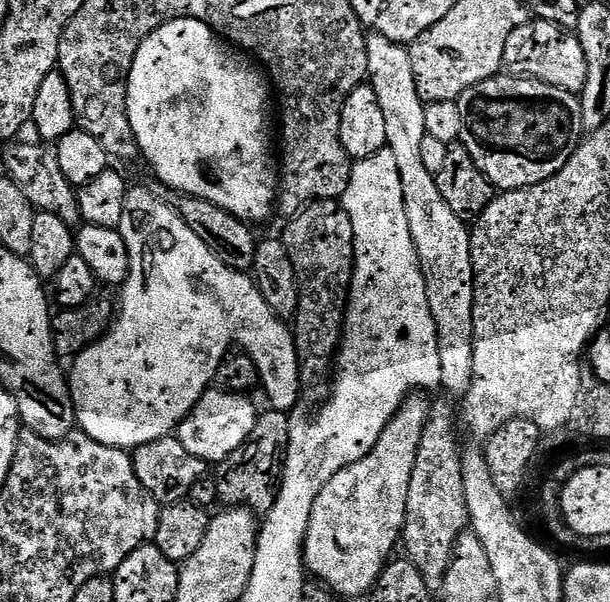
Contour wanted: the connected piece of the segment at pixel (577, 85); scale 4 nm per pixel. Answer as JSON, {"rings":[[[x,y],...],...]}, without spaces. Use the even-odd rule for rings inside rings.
{"rings":[[[531,21],[515,31],[506,47],[506,62],[509,74],[515,77],[538,79],[556,89],[581,96],[588,81],[589,63],[584,53],[584,45],[573,30],[565,31],[565,26],[545,21]]]}

